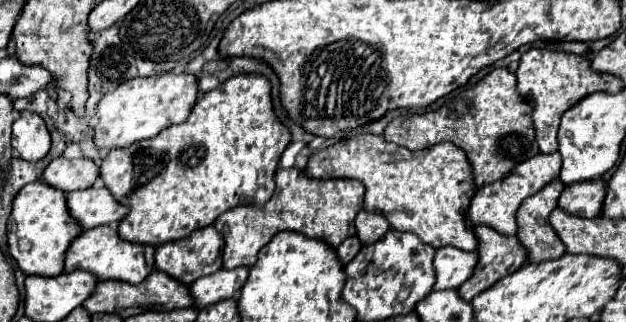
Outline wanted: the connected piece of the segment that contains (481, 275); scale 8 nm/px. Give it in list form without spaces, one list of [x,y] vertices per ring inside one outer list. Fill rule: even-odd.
[[[475,226],[479,262],[471,278],[457,288],[465,302],[471,302],[477,294],[493,286],[499,278],[513,274],[525,262],[525,248],[515,236],[501,236],[489,226]]]

